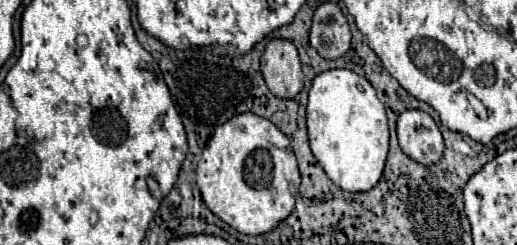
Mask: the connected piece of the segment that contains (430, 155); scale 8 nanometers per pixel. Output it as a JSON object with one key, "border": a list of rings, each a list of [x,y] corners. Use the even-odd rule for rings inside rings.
{"border":[[[423,110],[399,114],[397,138],[401,150],[421,164],[435,164],[443,154],[443,136],[435,120]]]}

